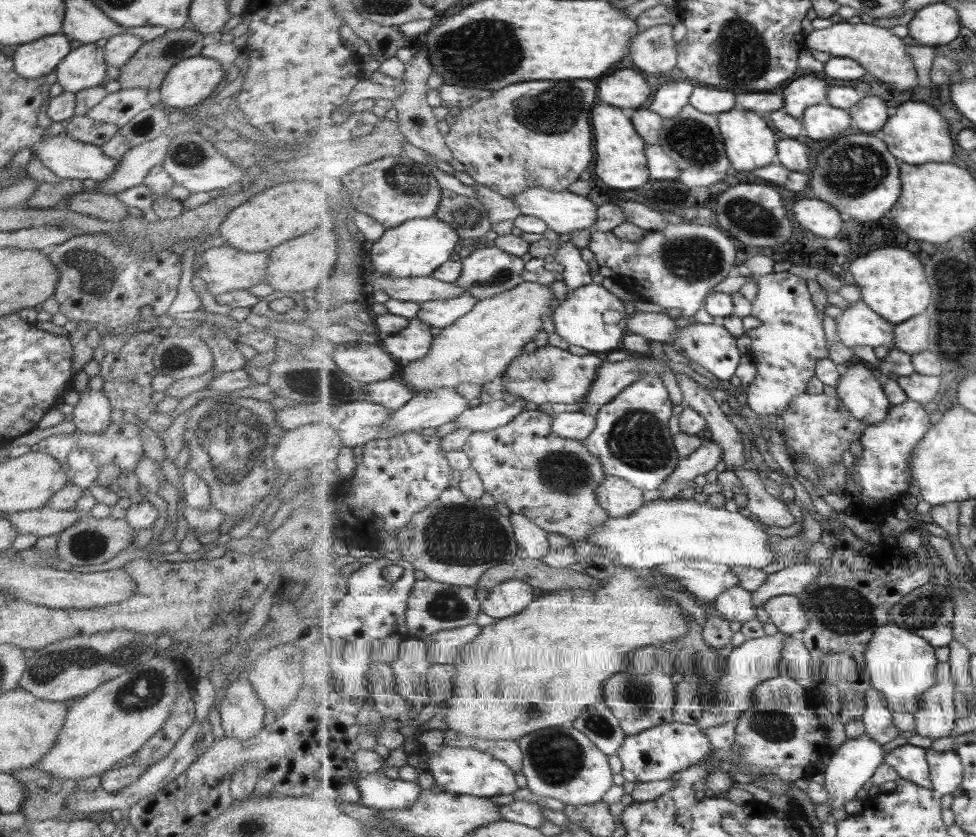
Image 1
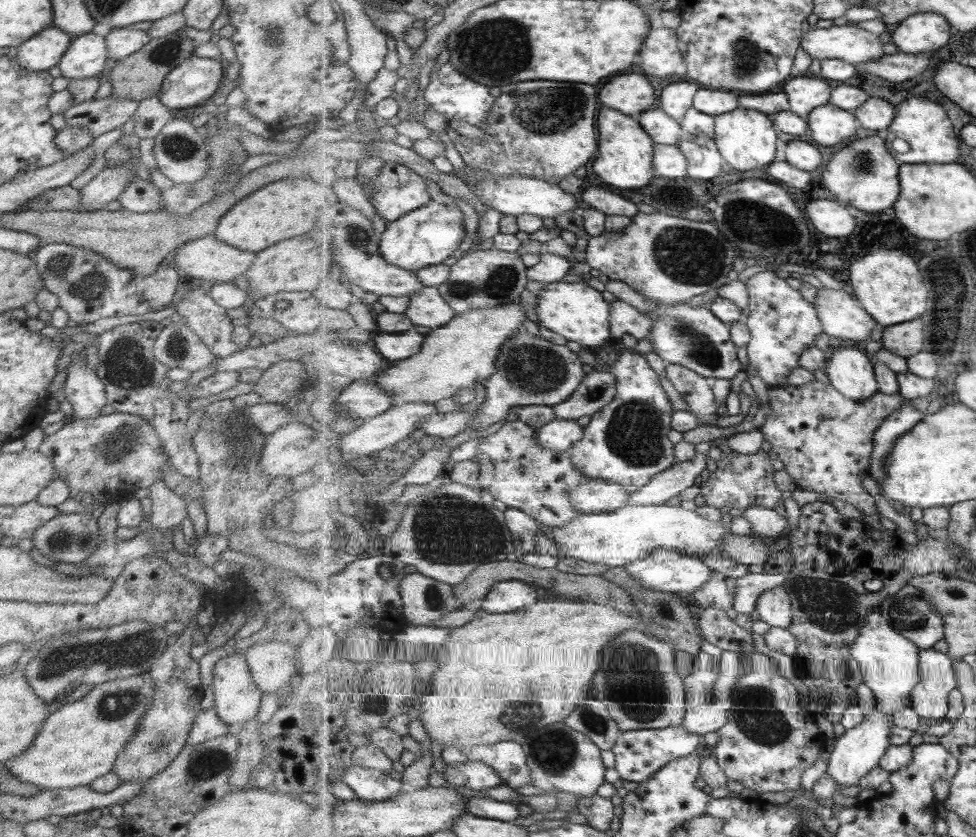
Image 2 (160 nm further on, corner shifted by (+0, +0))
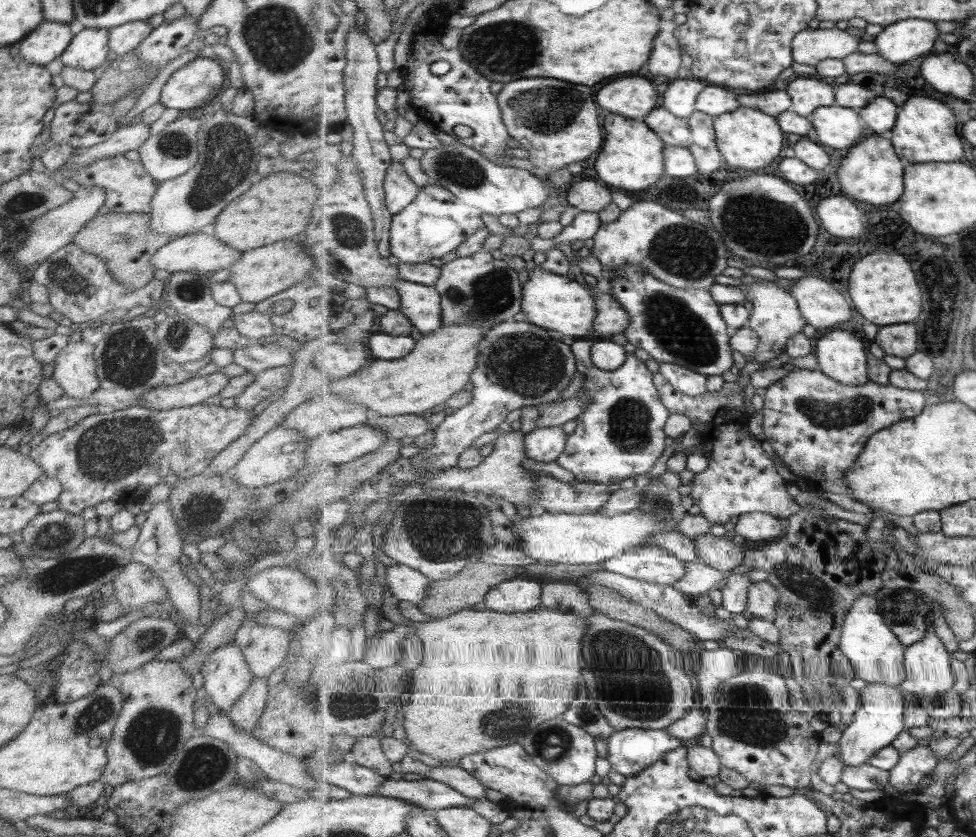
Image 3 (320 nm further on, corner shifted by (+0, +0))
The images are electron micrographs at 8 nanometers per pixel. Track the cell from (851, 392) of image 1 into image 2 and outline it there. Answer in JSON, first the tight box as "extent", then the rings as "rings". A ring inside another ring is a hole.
{"extent":[826,344,879,402],"rings":[[[857,344],[840,345],[829,352],[826,374],[830,383],[845,396],[860,402],[872,399],[879,390],[874,362]]]}

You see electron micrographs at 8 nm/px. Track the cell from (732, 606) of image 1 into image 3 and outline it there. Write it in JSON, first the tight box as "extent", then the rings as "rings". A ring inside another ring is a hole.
{"extent":[674,561,723,599],"rings":[[[702,561],[685,562],[685,567],[687,567],[685,578],[675,584],[674,588],[692,599],[699,594],[709,594],[709,590],[716,589],[718,583],[723,580],[721,571],[705,565]]]}

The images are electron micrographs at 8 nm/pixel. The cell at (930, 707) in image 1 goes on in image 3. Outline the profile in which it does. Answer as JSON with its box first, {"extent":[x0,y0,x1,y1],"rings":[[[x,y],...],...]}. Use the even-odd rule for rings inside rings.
{"extent":[900,625,956,708],"rings":[[[933,625],[929,626],[923,640],[906,647],[907,682],[903,682],[900,688],[907,695],[913,694],[923,708],[937,708],[941,704],[941,696],[952,691],[955,686],[956,675],[952,668],[952,657],[952,653],[947,652],[945,644],[937,636]]]}

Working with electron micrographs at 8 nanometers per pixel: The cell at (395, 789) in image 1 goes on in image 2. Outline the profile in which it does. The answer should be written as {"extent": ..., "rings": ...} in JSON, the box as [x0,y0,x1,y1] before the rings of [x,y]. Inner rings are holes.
{"extent":[342,765,404,802],"rings":[[[359,765],[348,768],[342,781],[357,793],[357,799],[371,802],[393,798],[404,788],[404,783],[401,780],[394,780],[389,773]]]}

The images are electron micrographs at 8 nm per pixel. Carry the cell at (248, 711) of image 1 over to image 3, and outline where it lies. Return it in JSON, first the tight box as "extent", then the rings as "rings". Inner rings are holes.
{"extent":[200,643,252,714],"rings":[[[227,643],[210,652],[202,661],[200,674],[210,701],[226,714],[252,680],[243,653],[235,643]]]}

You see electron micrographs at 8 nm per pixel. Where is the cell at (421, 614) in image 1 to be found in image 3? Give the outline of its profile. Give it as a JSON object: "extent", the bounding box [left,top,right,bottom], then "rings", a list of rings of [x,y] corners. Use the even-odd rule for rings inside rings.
{"extent":[386,563,431,606],"rings":[[[397,563],[386,568],[386,583],[394,598],[417,606],[427,598],[426,590],[431,581],[419,570]]]}

